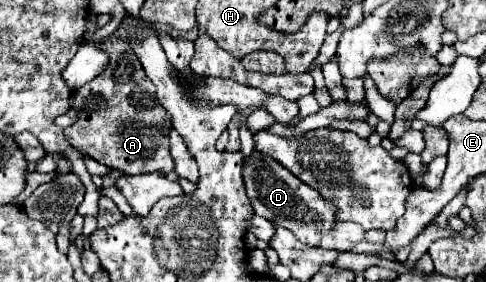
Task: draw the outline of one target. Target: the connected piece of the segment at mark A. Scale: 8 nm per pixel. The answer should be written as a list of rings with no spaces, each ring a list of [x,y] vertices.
[[[109,36],[97,46],[109,54],[111,62],[103,74],[71,94],[71,106],[79,118],[63,130],[65,140],[85,156],[117,168],[123,174],[157,172],[163,176],[171,172],[175,168],[169,152],[169,132],[173,124],[165,122],[167,112],[157,104],[155,84],[145,76],[141,62],[125,40]]]

